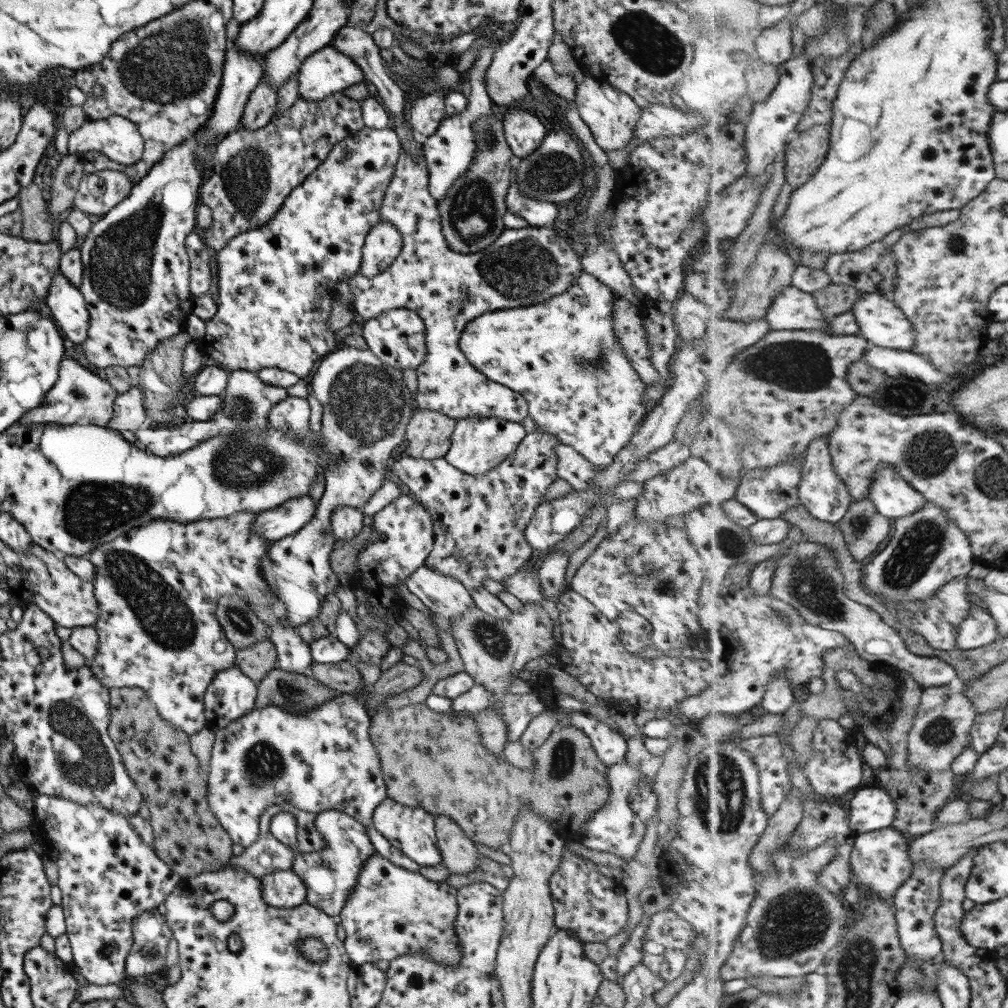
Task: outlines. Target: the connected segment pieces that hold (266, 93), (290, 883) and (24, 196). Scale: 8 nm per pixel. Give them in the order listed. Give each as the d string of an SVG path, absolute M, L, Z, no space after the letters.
M263 71L262 79L248 96L241 118L238 120L234 130L242 130L242 128L255 130L270 122L272 115L275 113L276 92L277 89L273 89L269 85L269 81L267 81Z
M277 870L260 878L263 903L277 909L289 909L305 903L306 886L292 871Z
M34 182L21 188L18 207L21 210L21 237L26 241L46 243L52 240L50 218L46 210L47 200L43 194L44 184Z

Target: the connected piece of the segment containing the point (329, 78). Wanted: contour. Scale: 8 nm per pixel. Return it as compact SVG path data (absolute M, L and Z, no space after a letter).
M331 44L305 58L296 79L297 94L303 100L321 100L366 80L362 70Z

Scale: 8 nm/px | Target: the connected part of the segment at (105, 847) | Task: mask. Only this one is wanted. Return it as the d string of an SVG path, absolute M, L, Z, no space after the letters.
M37 795L33 800L33 814L30 822L30 832L34 834L37 844L43 846L43 850L46 851L44 858L51 859L58 870L58 879L56 886L61 893L61 911L64 917L65 936L68 938L70 951L72 954L72 963L78 969L78 972L83 978L96 985L104 984L120 984L124 980L124 960L129 952L132 943L131 925L133 919L138 918L139 914L143 912L157 909L165 900L165 897L177 886L179 876L175 874L157 855L154 850L148 848L139 838L139 836L133 832L132 826L129 825L128 820L125 817L119 815L117 812L107 811L99 805L86 805L82 806L69 800L64 800L57 797L49 797L44 795Z

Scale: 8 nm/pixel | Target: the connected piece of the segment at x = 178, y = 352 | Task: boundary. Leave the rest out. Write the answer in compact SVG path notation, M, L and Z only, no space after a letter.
M179 333L168 340L159 341L157 348L153 348L144 358L144 362L138 368L137 385L141 387L144 398L146 416L153 420L150 429L165 429L162 424L170 424L165 418L163 407L175 397L181 396L180 390L185 382L182 382L182 358L186 346L184 333Z

